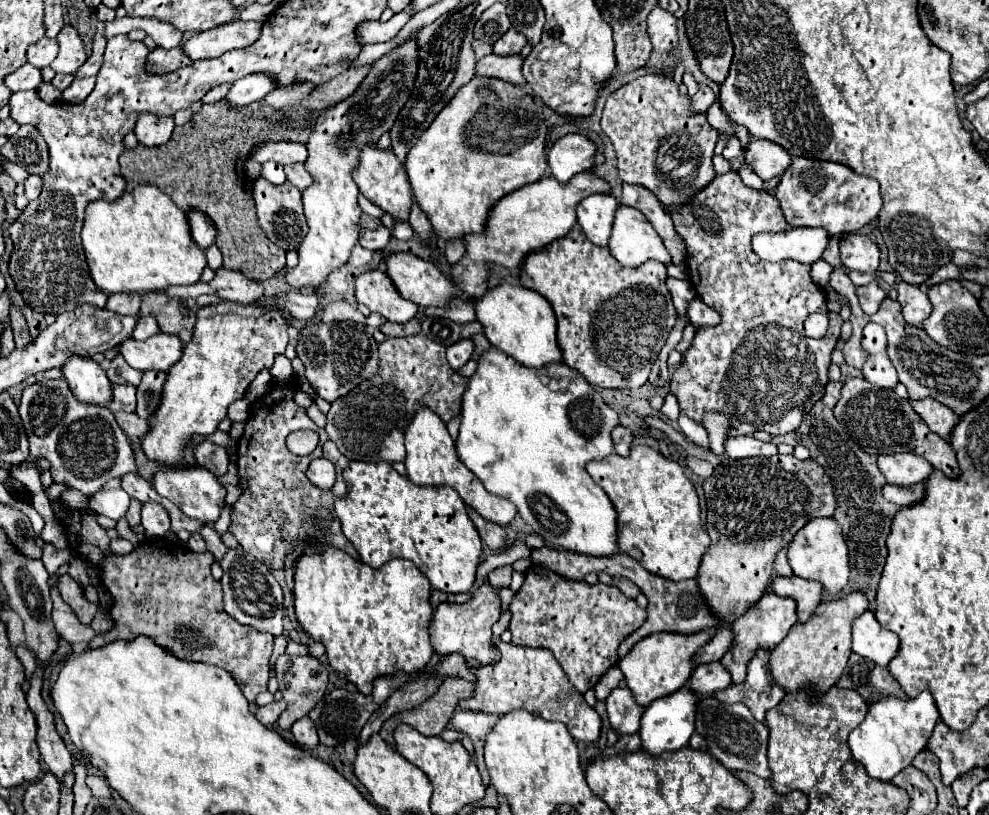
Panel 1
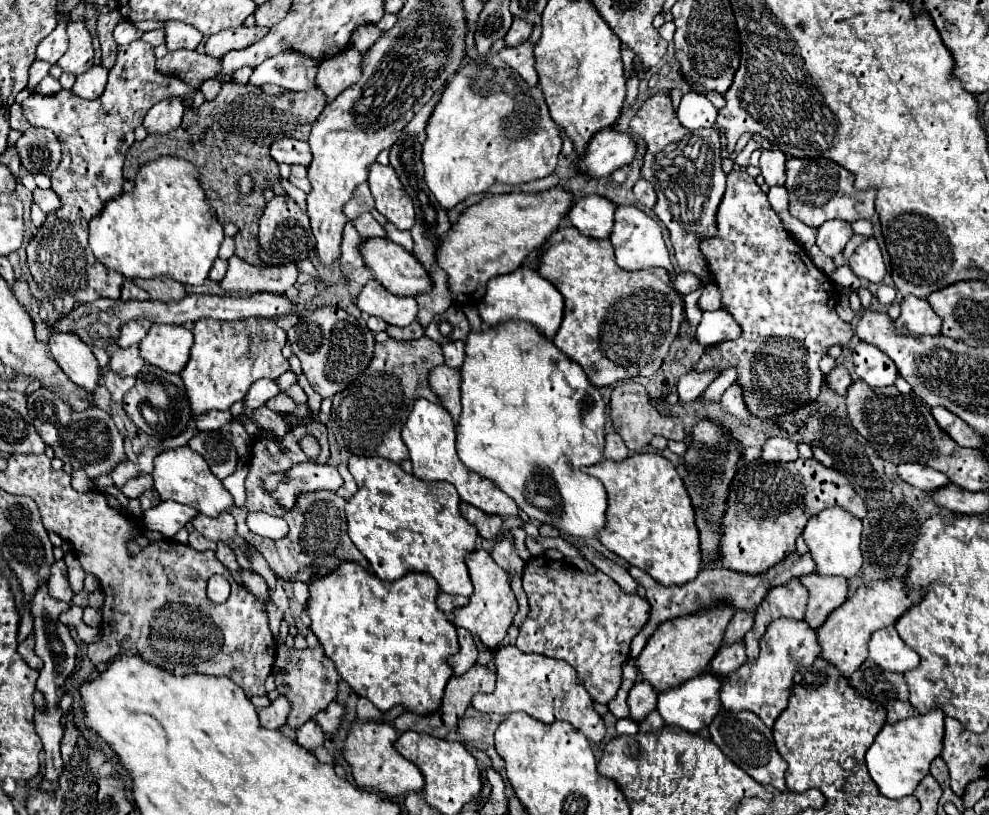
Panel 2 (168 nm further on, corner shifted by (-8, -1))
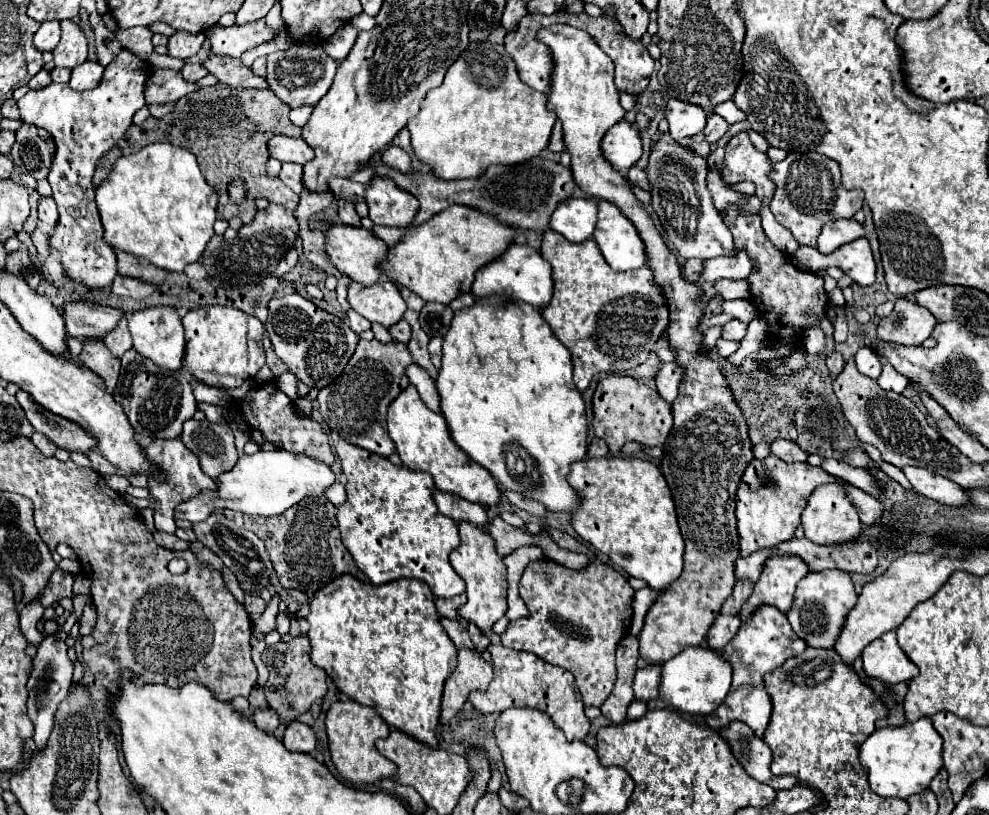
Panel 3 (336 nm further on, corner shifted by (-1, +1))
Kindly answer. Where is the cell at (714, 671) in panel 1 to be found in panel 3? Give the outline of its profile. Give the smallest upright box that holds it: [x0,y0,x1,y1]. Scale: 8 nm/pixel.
[707,615,741,651]

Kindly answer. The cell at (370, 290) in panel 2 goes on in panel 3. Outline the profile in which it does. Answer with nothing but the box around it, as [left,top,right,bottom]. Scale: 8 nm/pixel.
[349,279,405,327]

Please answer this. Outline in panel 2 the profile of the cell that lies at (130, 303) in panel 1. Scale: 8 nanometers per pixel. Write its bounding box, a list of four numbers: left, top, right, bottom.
[120,279,150,301]

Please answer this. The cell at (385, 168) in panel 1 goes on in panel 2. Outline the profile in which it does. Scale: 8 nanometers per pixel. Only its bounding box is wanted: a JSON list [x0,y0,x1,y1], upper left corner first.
[368,163,416,229]

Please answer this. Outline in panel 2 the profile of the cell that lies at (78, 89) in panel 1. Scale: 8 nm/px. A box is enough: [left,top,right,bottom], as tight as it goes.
[72,65,108,99]

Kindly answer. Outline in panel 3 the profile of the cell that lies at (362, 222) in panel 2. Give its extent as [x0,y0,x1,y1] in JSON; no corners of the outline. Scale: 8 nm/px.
[337,201,361,225]

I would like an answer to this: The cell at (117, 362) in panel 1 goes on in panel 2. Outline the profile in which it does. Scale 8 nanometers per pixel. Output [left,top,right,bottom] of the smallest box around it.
[110,345,144,377]

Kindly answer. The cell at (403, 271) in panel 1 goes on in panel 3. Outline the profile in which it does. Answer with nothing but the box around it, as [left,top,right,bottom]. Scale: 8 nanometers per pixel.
[325,223,389,285]

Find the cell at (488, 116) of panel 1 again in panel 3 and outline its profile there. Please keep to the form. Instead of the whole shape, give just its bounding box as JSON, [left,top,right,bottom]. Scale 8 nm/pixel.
[407,41,557,179]

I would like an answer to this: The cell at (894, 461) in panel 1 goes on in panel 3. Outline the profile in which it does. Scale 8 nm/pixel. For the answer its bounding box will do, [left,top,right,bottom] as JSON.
[903,467,967,505]

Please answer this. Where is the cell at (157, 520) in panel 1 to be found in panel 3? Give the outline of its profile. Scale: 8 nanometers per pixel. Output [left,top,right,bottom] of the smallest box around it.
[175,449,335,523]

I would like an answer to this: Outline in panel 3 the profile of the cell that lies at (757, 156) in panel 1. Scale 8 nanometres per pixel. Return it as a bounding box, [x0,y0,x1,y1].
[725,131,775,205]

